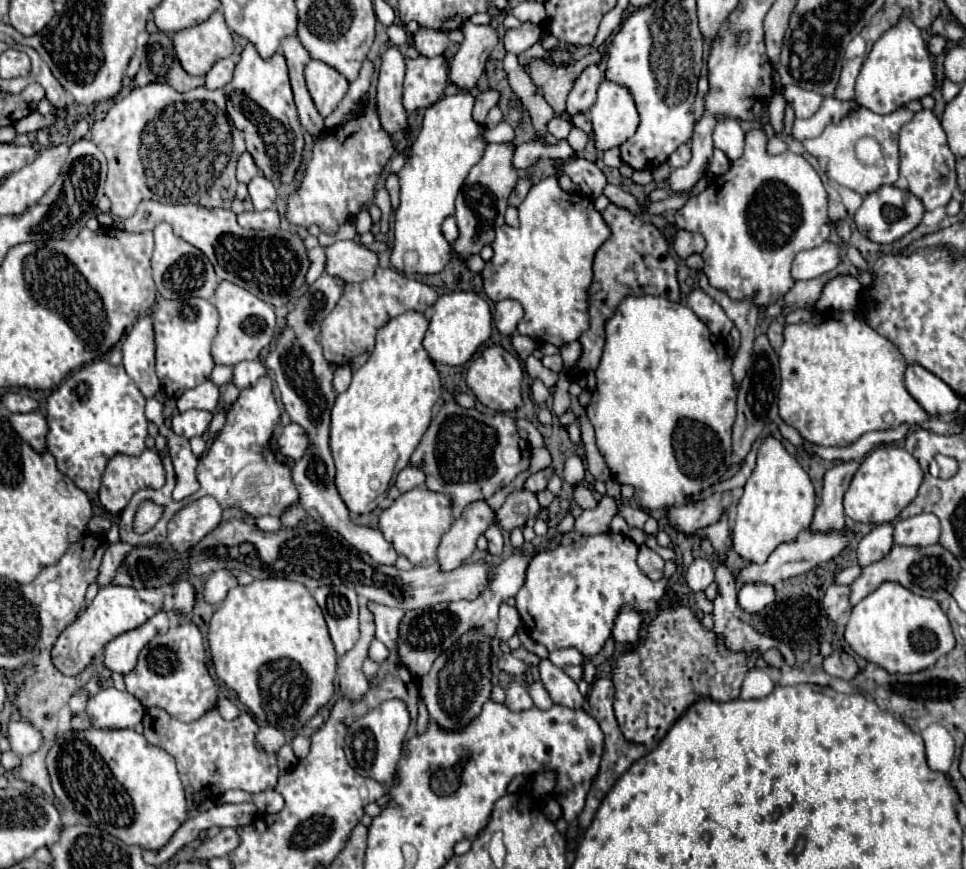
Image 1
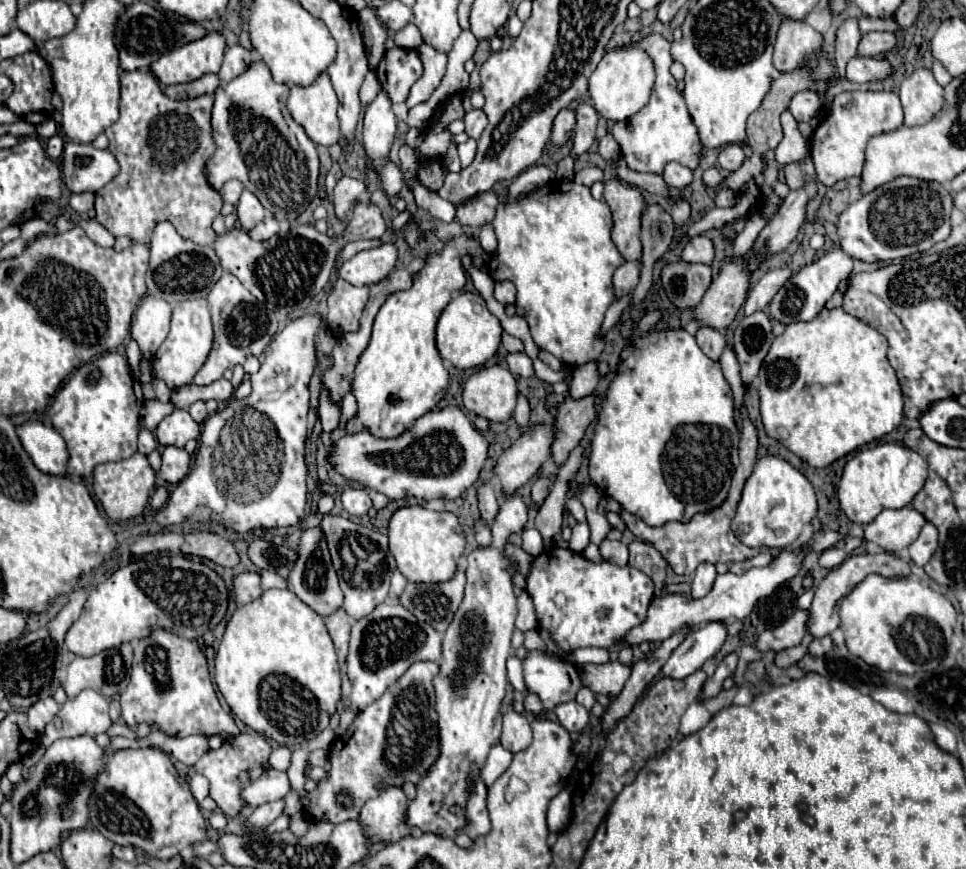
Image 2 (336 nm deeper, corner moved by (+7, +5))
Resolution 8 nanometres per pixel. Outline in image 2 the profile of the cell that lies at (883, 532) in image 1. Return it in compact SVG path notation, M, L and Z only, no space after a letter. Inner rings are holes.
M912 507L884 509L872 523L864 527L864 539L880 545L884 551L900 553L920 533L926 519Z

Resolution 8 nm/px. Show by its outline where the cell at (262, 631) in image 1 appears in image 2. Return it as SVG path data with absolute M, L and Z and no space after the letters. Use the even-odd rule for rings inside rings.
M268 589L252 603L238 607L224 629L214 663L214 681L232 713L254 731L284 747L306 747L310 739L328 727L330 715L340 701L340 669L324 619L312 613L290 589Z

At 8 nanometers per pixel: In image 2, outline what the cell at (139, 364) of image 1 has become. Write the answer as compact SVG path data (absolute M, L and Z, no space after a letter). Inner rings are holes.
M144 297L140 307L136 309L136 315L132 317L132 339L138 343L140 347L140 353L144 359L152 359L156 349L162 345L164 337L168 335L168 329L170 329L170 305L166 301L160 301L160 297Z

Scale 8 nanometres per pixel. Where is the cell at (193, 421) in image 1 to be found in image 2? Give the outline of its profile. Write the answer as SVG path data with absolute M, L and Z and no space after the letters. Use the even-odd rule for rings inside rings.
M178 409L172 415L164 417L156 427L156 437L160 445L184 447L186 441L198 439L198 435L200 435L200 425L184 409Z

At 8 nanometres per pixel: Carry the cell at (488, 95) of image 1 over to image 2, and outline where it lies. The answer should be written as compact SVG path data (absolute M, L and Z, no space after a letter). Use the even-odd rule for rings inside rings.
M470 109L464 115L464 123L466 123L466 133L472 139L478 139L480 133L484 131L484 127L488 125L488 117L486 117L486 113L482 109Z

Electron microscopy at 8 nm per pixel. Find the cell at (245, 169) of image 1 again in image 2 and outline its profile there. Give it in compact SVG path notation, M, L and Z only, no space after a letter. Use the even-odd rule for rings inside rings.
M230 179L230 181L226 181L224 187L220 189L220 195L222 195L222 199L224 199L226 203L236 205L242 191L244 191L244 185L242 185L238 179Z

